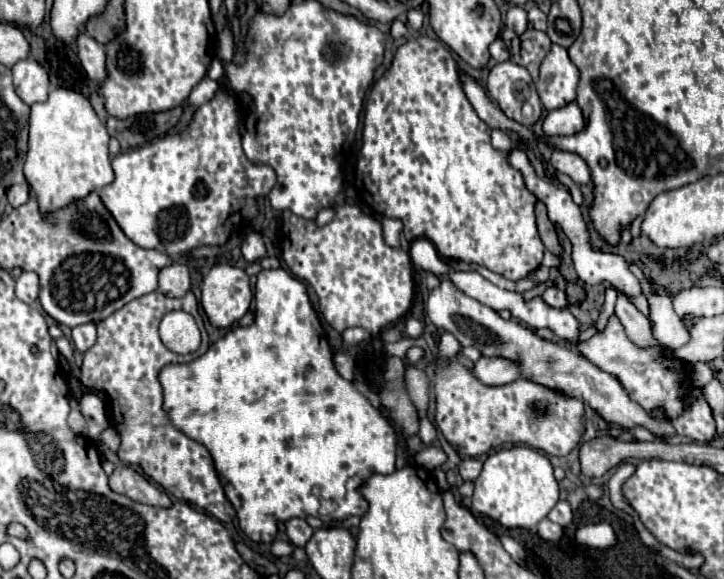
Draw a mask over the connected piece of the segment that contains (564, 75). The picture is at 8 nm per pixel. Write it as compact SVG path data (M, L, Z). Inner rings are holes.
M552 45L550 53L540 65L540 79L536 83L542 105L550 111L572 103L576 99L578 75L580 71L576 71L568 51L560 45Z

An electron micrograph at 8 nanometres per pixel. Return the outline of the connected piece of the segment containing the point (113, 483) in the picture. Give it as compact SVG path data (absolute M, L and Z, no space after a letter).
M116 467L114 473L110 475L110 489L138 503L146 503L154 507L172 507L170 497L132 467Z

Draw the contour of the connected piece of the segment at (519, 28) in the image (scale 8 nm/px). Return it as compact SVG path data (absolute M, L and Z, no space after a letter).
M510 7L508 9L508 13L506 13L506 27L508 29L512 29L512 31L516 31L518 35L520 33L524 33L526 31L526 27L528 27L528 19L526 19L526 9L524 7Z

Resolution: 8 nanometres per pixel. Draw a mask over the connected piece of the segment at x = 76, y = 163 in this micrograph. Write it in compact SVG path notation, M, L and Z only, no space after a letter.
M54 87L44 103L34 103L30 113L30 141L24 175L34 189L42 211L56 211L92 189L102 189L114 181L108 155L110 135L88 97L66 87Z

